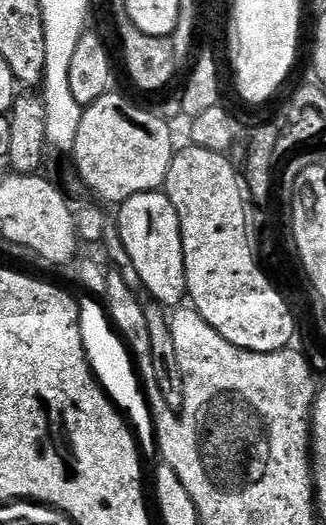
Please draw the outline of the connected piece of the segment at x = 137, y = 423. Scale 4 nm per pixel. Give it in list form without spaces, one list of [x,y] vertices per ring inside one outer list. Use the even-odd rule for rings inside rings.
[[[86,295],[84,299],[81,298],[78,318],[82,328],[82,342],[86,348],[86,357],[90,360],[90,368],[93,369],[94,376],[98,378],[98,384],[106,390],[111,401],[128,418],[139,446],[143,450],[153,450],[156,445],[153,412],[147,402],[143,386],[140,384],[140,377],[136,372],[132,354],[116,332],[103,302],[90,295]]]

